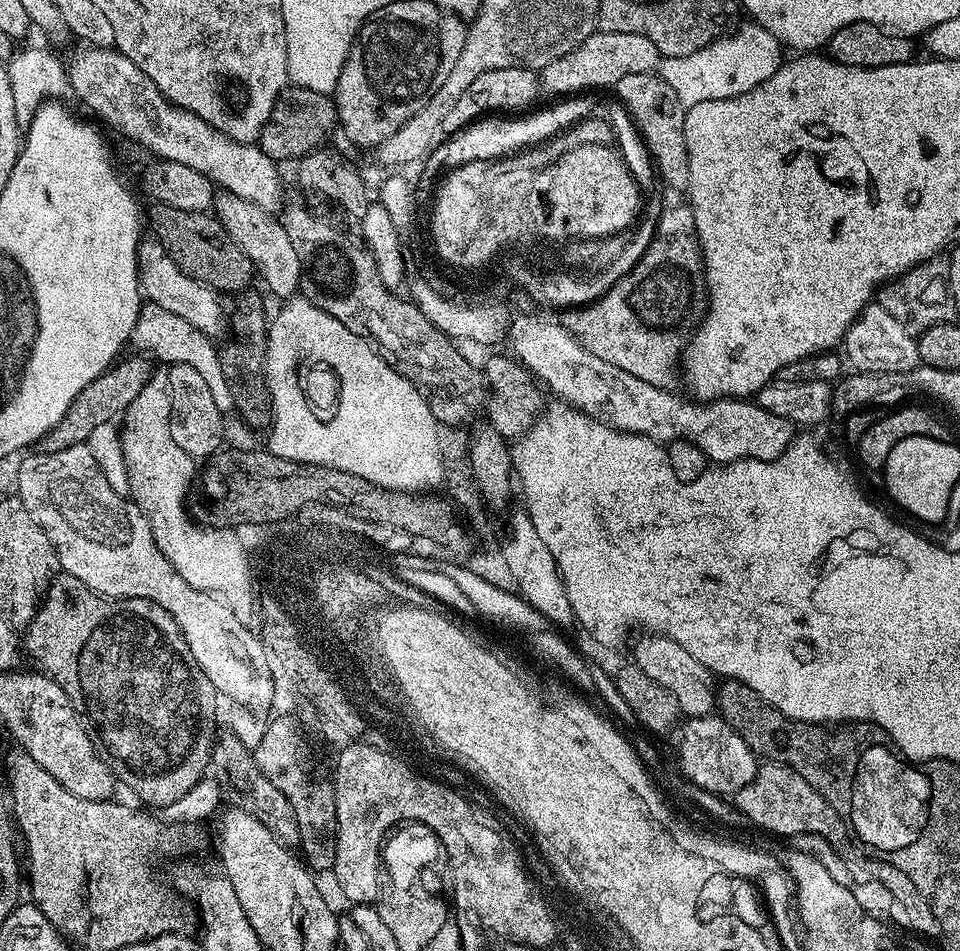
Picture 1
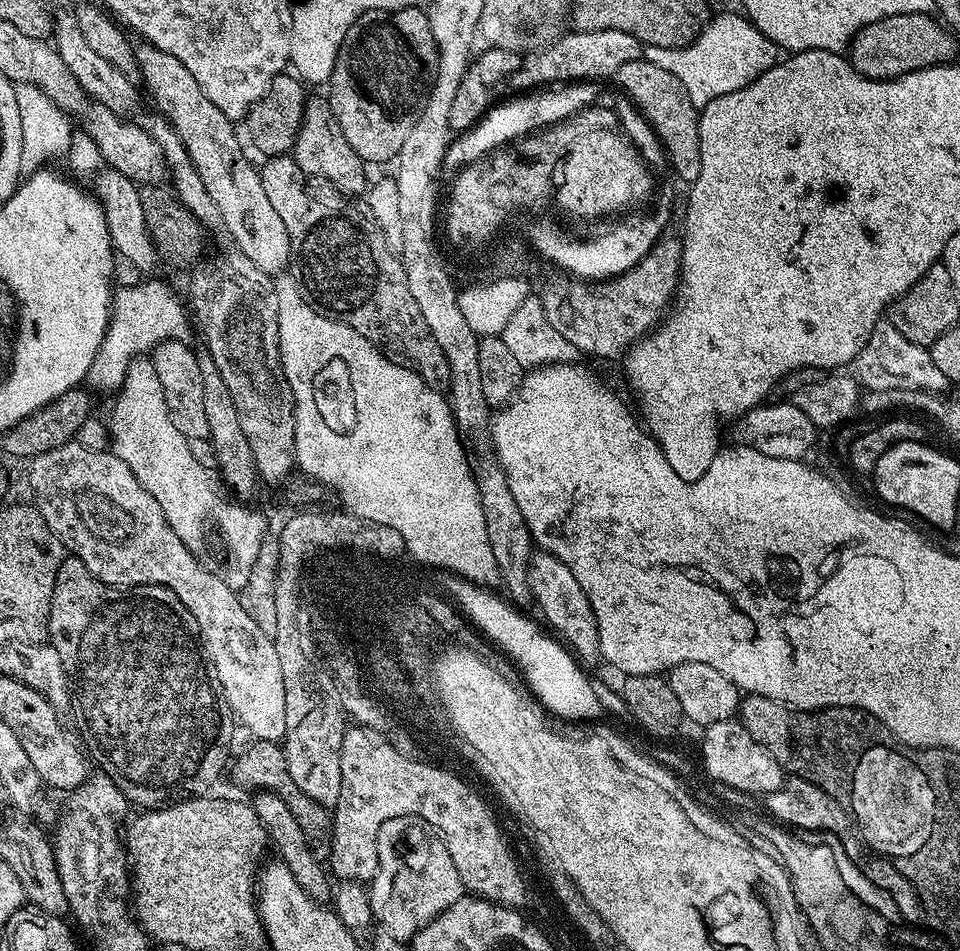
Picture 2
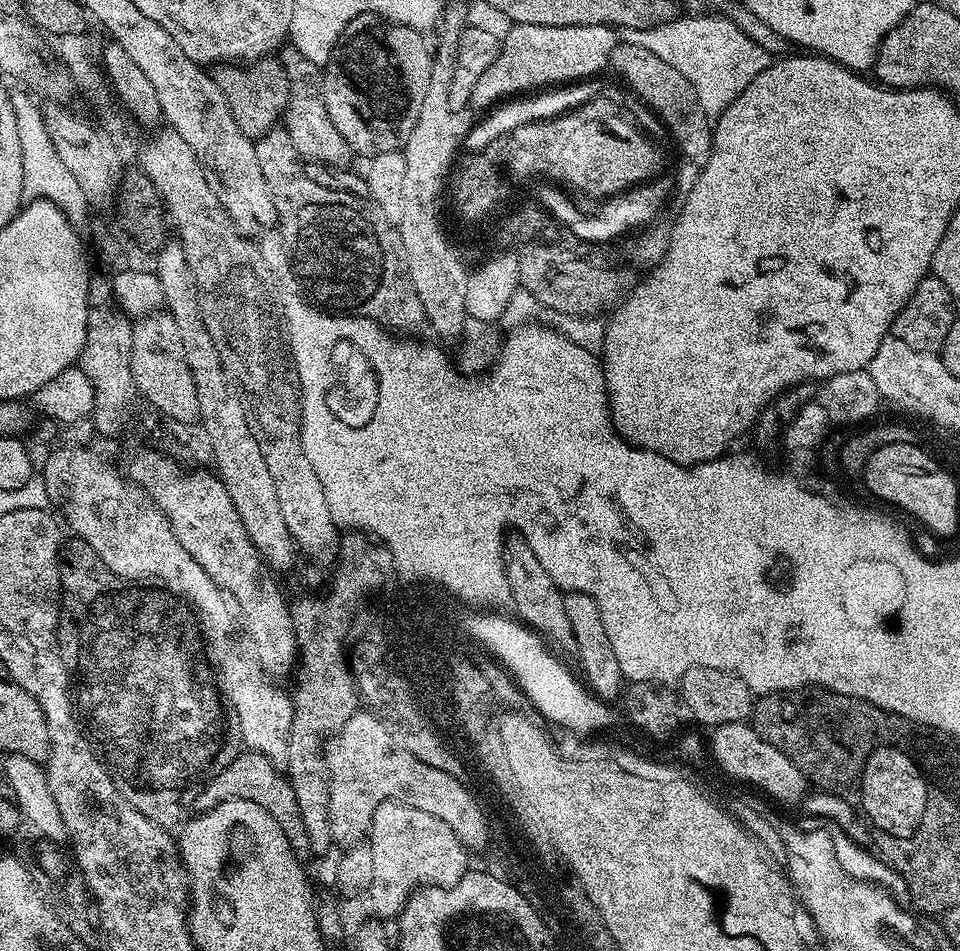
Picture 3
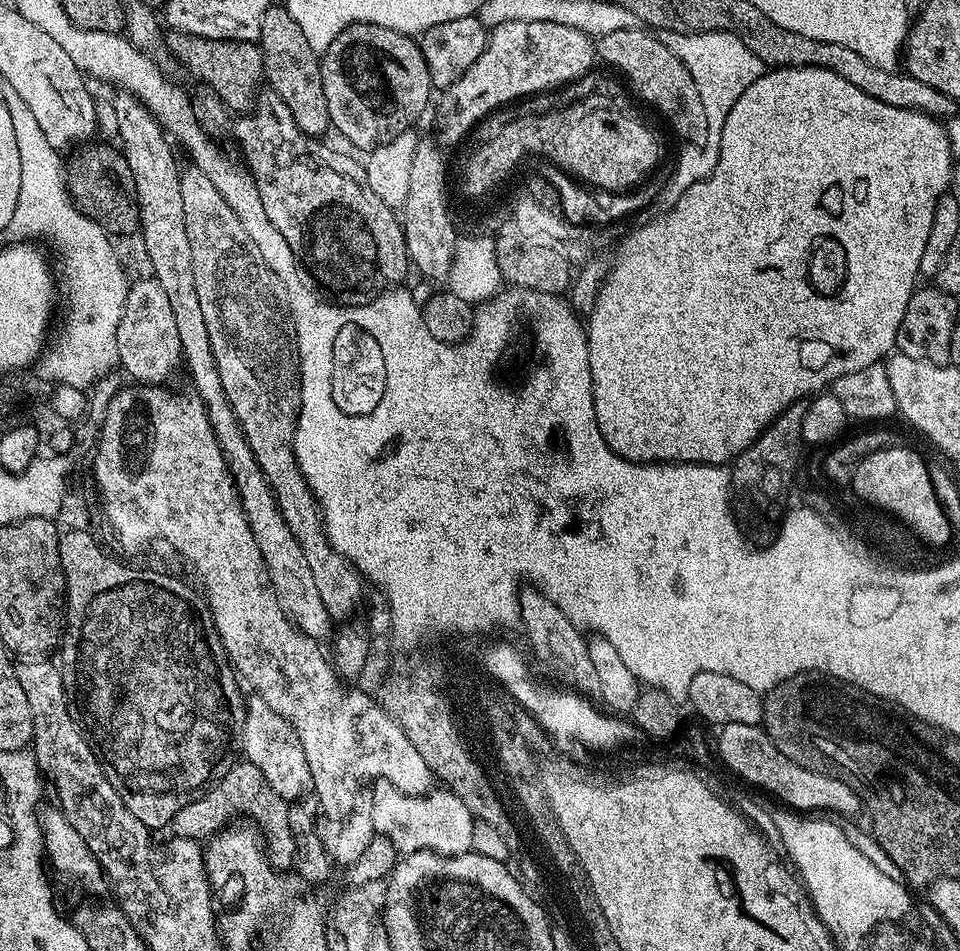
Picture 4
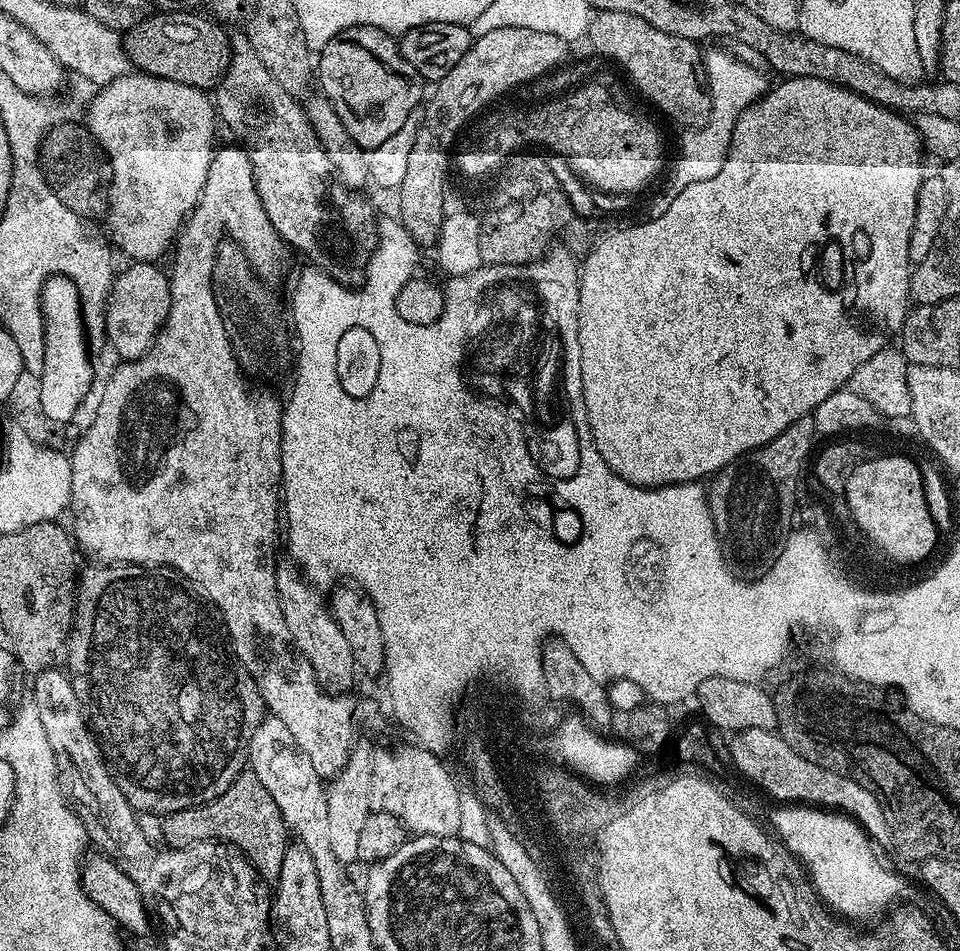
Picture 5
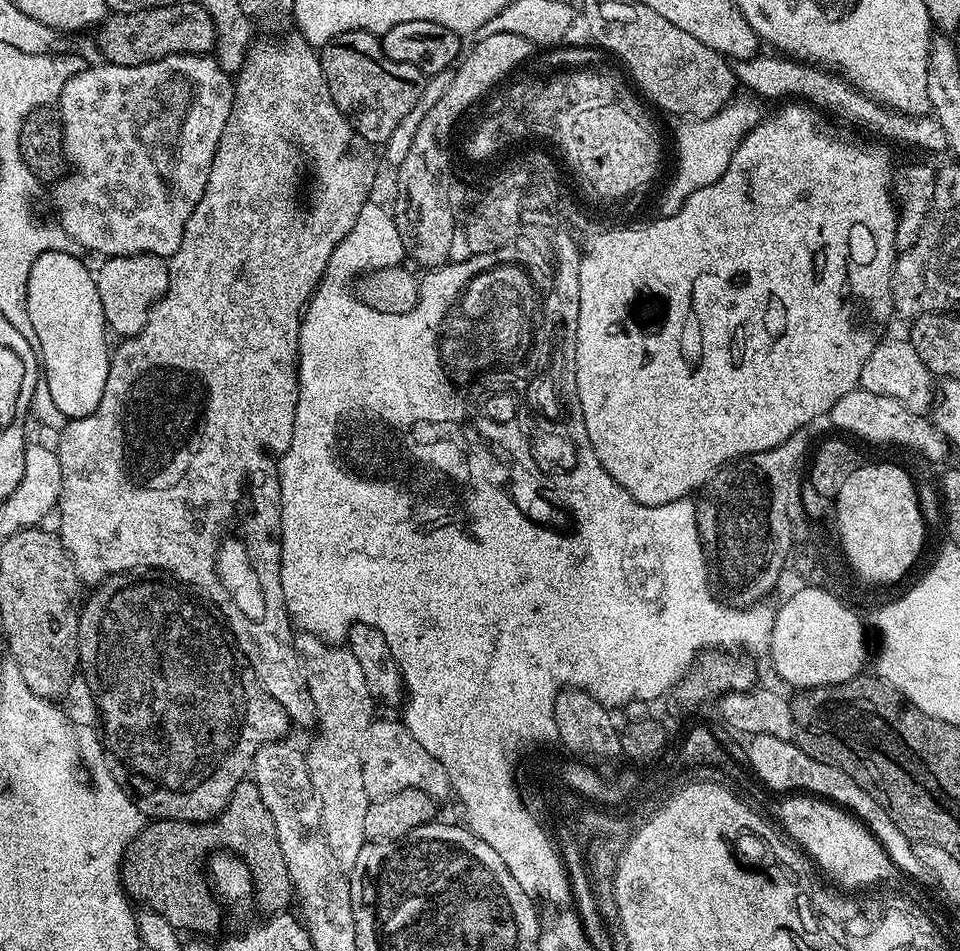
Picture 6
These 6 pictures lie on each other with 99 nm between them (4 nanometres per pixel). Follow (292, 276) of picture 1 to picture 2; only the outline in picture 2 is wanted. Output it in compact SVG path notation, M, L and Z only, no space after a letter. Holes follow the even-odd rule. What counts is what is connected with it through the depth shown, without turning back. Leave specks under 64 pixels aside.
M144 44L136 48L136 63L140 78L143 78L151 96L162 110L161 115L168 120L186 146L202 178L202 186L206 186L206 194L214 198L220 224L228 227L236 243L233 245L239 252L246 254L246 258L250 258L258 270L269 274L283 273L290 264L290 238L286 234L286 226L282 226L282 218L278 218L274 206L270 206L266 190L262 190L257 165L248 164L240 149L233 121L202 94L190 70L182 66L182 62L172 54Z

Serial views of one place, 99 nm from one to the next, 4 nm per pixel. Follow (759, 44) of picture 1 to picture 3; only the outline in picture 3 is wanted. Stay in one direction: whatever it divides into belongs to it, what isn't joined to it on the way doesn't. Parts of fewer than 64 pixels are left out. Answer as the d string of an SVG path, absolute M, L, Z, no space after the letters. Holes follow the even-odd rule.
M680 14L675 20L666 22L662 26L625 28L622 40L626 44L642 46L642 50L650 50L650 54L658 54L662 62L674 66L674 70L678 70L678 74L682 74L682 78L686 78L690 86L694 86L697 90L709 88L710 99L721 99L720 101L724 102L738 98L738 94L742 94L742 90L746 90L746 86L750 86L750 82L754 82L754 78L762 74L762 70L766 70L774 63L773 57L769 56L766 50L762 50L762 46L758 46L754 38L742 34L742 30L738 30L738 26L734 26L732 20L719 14Z

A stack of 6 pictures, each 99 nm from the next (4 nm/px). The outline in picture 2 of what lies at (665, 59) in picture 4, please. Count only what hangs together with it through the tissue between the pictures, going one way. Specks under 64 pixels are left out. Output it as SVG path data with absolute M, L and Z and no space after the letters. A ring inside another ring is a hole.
M643 58L626 62L626 66L618 66L614 80L615 83L620 83L621 90L640 107L639 115L644 116L652 124L652 128L667 152L671 171L678 172L682 168L682 176L686 182L696 180L702 170L702 150L698 142L700 118L694 102L690 102L690 94L686 94L686 86L682 86L682 82L678 82L678 78L674 78L674 74L670 74L670 70L662 70L662 66Z

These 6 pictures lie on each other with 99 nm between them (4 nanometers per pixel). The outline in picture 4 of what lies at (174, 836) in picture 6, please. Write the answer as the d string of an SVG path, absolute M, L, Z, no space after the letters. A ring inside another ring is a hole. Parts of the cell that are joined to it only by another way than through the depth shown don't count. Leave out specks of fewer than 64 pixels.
M241 759L232 765L231 770L215 781L207 789L206 794L201 794L194 802L182 806L178 814L174 814L170 825L171 831L177 836L185 836L191 840L207 841L218 832L224 831L229 824L237 819L239 812L245 812L253 825L258 826L258 831L263 839L268 861L277 870L288 870L293 867L296 859L294 834L290 834L289 801L282 799L262 778L262 770L254 766L249 760Z

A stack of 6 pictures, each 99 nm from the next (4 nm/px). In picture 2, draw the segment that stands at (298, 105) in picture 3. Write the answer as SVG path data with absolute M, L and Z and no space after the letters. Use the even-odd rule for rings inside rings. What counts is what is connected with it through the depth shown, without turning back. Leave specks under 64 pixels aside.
M309 95L305 99L302 126L290 155L305 176L317 176L318 179L333 184L336 187L333 189L345 197L356 198L360 191L361 195L369 187L370 179L364 173L366 161L356 153L354 146L350 146L350 142L346 142L346 134L342 134L342 126L338 126L338 118L334 118L334 110L323 95Z

